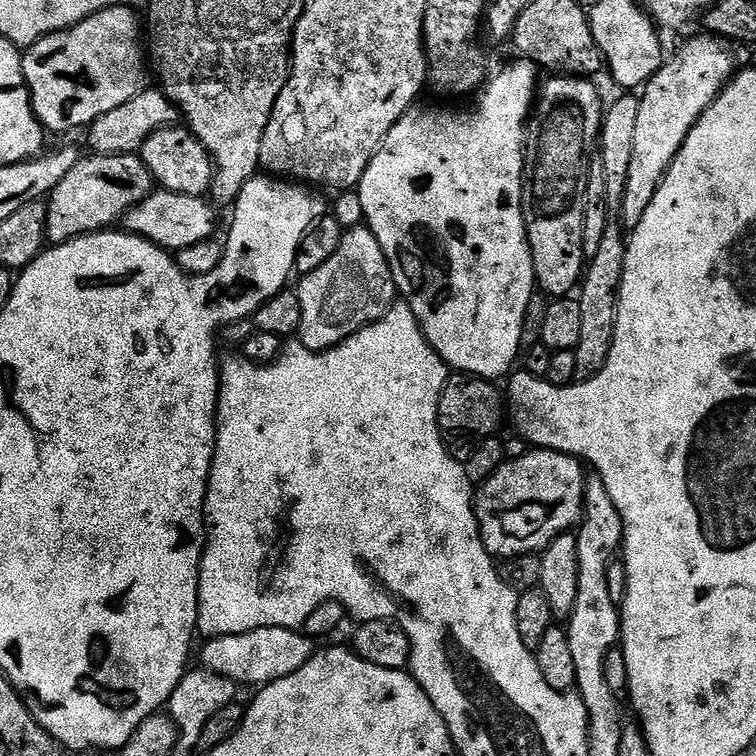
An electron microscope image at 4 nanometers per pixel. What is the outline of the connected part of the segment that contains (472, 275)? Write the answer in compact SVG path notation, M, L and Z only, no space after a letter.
M516 58L513 64L500 68L496 73L485 79L482 87L475 93L476 108L469 112L455 112L452 108L420 108L413 106L386 134L382 146L374 154L374 158L366 166L366 174L362 174L358 191L362 210L364 211L364 224L378 238L382 246L382 254L386 254L392 277L396 283L396 291L402 297L403 303L414 310L414 318L418 318L418 326L422 334L444 363L453 373L465 376L477 376L483 380L499 381L513 371L516 359L521 359L522 330L526 318L526 306L530 306L533 293L537 291L534 262L530 254L530 242L524 225L522 214L522 194L524 193L524 146L526 143L526 125L530 113L534 108L534 93L538 88L536 80L537 65L527 58Z

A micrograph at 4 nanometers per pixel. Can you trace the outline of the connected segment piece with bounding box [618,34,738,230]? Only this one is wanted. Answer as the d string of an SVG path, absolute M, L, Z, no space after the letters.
M711 34L703 35L690 37L673 56L671 53L639 93L638 126L634 126L634 154L630 154L630 174L626 174L626 190L618 213L618 219L621 220L619 223L625 229L634 229L638 222L642 222L642 214L646 214L650 202L654 202L654 194L658 194L658 186L662 186L664 175L682 148L682 142L686 142L698 118L716 101L720 91L737 71L736 60L728 49L731 48L729 41Z

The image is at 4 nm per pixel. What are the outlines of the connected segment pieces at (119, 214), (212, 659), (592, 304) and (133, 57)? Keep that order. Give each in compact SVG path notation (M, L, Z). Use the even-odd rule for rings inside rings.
M85 155L58 182L52 195L47 197L46 240L49 245L65 244L90 232L103 232L111 229L115 222L123 221L127 214L154 191L154 181L150 170L139 155L98 156Z
M278 626L259 628L241 636L214 636L205 641L200 652L200 660L204 663L201 665L207 671L233 680L238 686L273 684L278 678L286 678L286 674L302 670L314 651L313 641L303 631Z
M610 226L606 234L602 234L598 254L594 254L587 261L582 283L578 288L578 299L582 306L582 338L578 338L578 346L574 350L577 358L577 377L587 378L596 375L610 354L627 249L625 233L619 227Z
M104 8L100 12L95 12L93 16L87 16L82 22L78 22L72 28L64 28L61 32L51 32L44 36L38 43L31 45L23 53L25 78L24 83L32 99L32 109L38 118L38 122L44 127L45 133L52 132L72 132L75 128L87 129L89 124L93 124L102 114L110 114L110 110L118 110L118 106L123 106L125 102L130 102L139 92L144 91L146 81L144 81L144 68L146 72L146 44L142 39L142 20L136 17L137 13L131 8Z

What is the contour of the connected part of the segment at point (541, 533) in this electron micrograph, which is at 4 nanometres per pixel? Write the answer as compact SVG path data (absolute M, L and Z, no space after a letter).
M532 448L517 460L505 459L498 471L479 485L474 496L476 521L480 527L480 541L494 558L517 556L518 554L543 553L554 538L564 532L572 532L584 518L584 486L586 468L574 456L555 452L549 448Z

